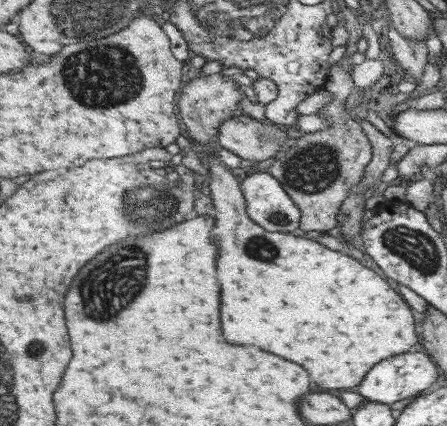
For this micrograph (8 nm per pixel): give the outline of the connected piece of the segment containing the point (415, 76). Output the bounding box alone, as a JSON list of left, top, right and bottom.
[387,18,428,82]

